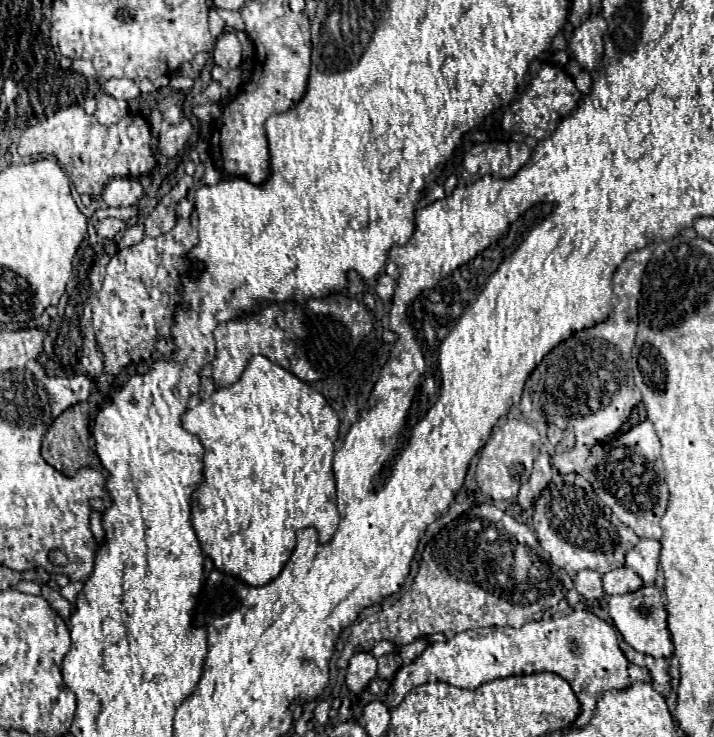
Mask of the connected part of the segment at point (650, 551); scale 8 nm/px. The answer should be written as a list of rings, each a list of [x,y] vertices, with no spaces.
[[[640,540],[636,548],[626,554],[626,566],[632,568],[644,584],[654,584],[658,572],[660,542],[658,540]]]

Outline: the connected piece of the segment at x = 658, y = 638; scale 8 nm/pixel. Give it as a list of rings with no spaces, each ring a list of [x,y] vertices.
[[[642,586],[636,592],[624,596],[612,596],[608,602],[608,614],[622,634],[622,638],[636,650],[652,658],[672,658],[674,644],[668,630],[668,610],[666,610],[666,596],[662,588],[656,586]]]

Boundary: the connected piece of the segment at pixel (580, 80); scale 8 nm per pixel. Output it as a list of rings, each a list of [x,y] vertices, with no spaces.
[[[580,72],[580,76],[576,76],[576,78],[574,78],[574,84],[576,84],[578,92],[580,92],[582,96],[586,96],[586,94],[590,92],[592,78],[590,78],[590,74],[588,74],[588,72]]]

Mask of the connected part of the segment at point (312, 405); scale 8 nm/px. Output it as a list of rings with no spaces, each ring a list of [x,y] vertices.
[[[252,356],[250,364],[246,366],[244,374],[240,376],[240,380],[228,388],[216,388],[216,392],[210,398],[206,398],[198,406],[190,408],[182,416],[182,426],[190,434],[198,436],[204,450],[206,450],[204,452],[204,482],[192,494],[192,524],[194,524],[196,536],[200,540],[202,552],[214,562],[214,566],[218,570],[236,576],[240,582],[244,582],[248,586],[264,586],[264,584],[272,582],[280,574],[284,564],[288,562],[288,558],[294,550],[298,530],[316,528],[318,536],[320,536],[320,544],[328,544],[332,540],[332,536],[338,528],[338,522],[340,522],[340,516],[336,510],[336,484],[334,484],[334,472],[332,472],[332,456],[334,456],[334,448],[336,448],[336,442],[339,438],[340,421],[322,394],[318,394],[306,382],[298,380],[292,372],[284,370],[280,364],[270,362],[266,356]]]

